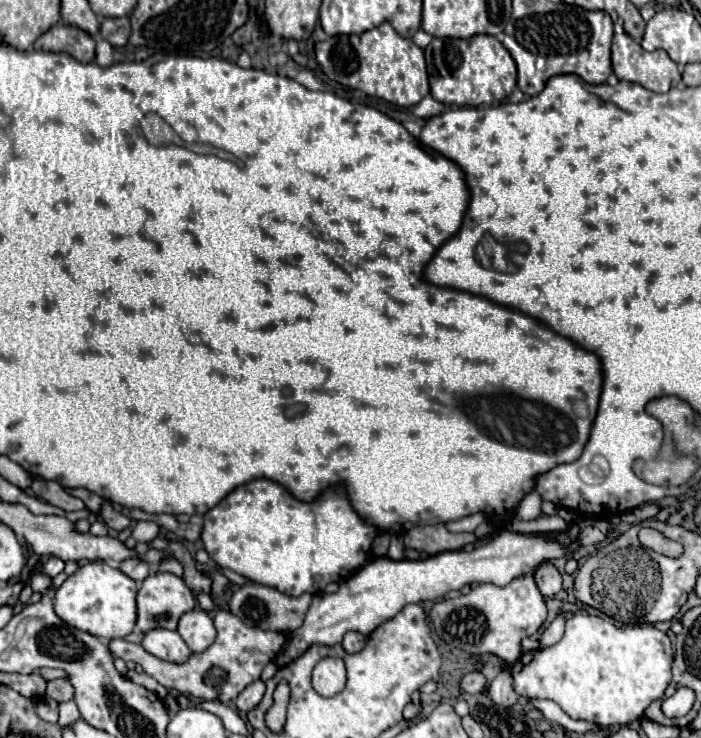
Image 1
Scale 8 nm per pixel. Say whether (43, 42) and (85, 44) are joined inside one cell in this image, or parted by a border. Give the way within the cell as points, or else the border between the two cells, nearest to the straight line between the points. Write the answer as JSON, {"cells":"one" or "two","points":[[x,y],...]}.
{"cells":"one","points":[[77,47]]}

